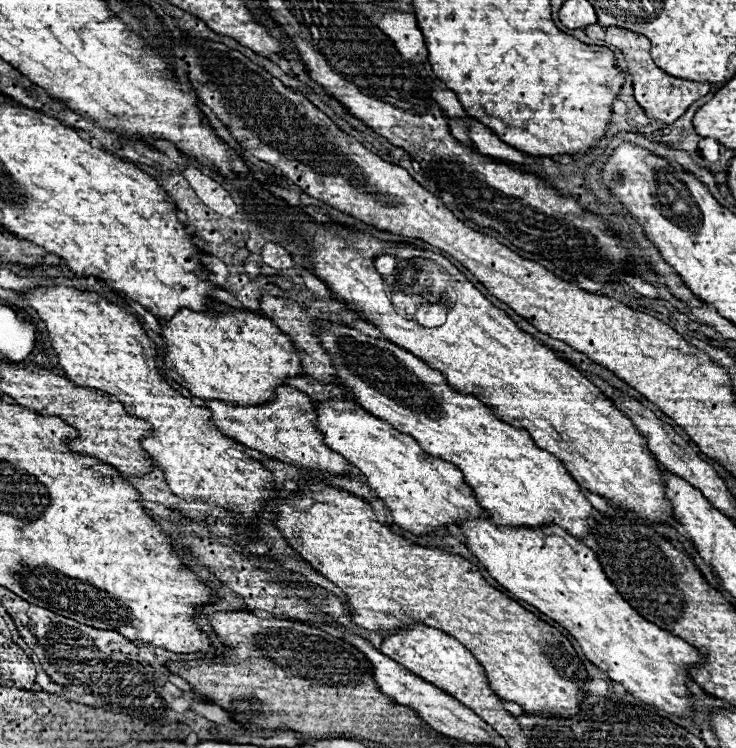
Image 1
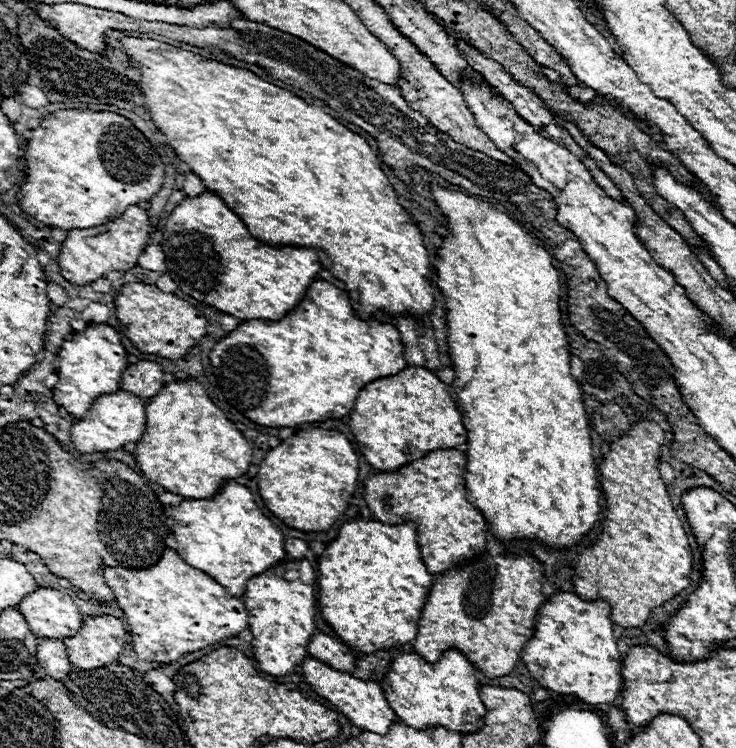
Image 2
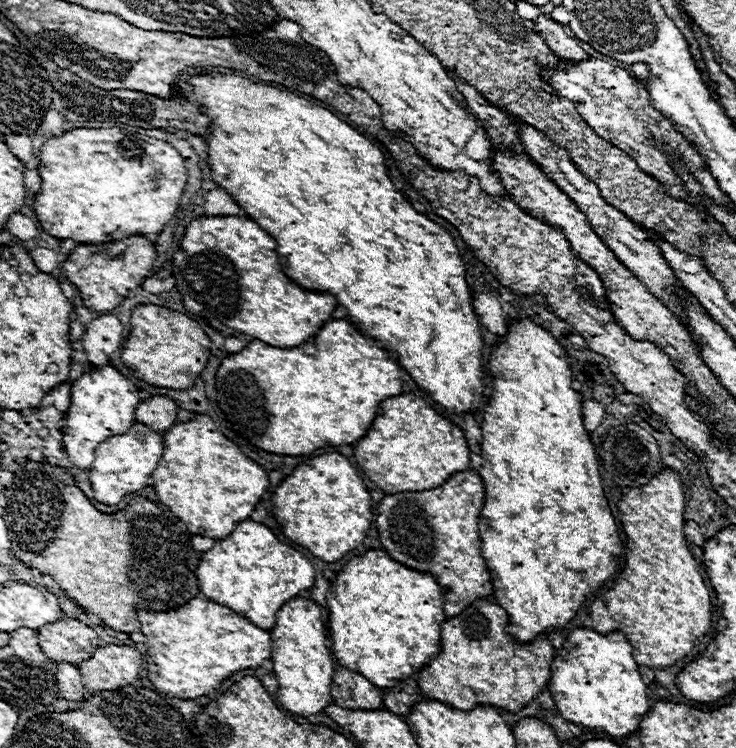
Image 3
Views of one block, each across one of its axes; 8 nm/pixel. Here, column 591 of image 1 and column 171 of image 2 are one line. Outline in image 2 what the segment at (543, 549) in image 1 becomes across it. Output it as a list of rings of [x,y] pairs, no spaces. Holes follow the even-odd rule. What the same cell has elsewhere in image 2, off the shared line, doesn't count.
[[[166,548],[158,564],[142,568],[142,570],[130,570],[112,566],[104,570],[106,584],[114,590],[114,598],[120,604],[120,610],[126,616],[126,622],[130,626],[132,646],[140,660],[148,662],[172,662],[188,652],[200,650],[204,646],[210,646],[214,642],[220,642],[224,638],[236,636],[240,630],[248,628],[248,612],[242,600],[230,596],[216,580],[212,580],[208,574],[188,566],[174,550]]]

